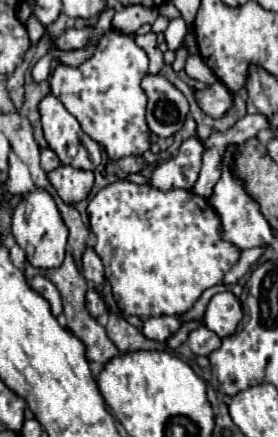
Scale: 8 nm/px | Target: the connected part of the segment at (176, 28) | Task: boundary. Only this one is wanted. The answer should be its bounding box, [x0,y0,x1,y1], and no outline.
[164,17,188,51]

